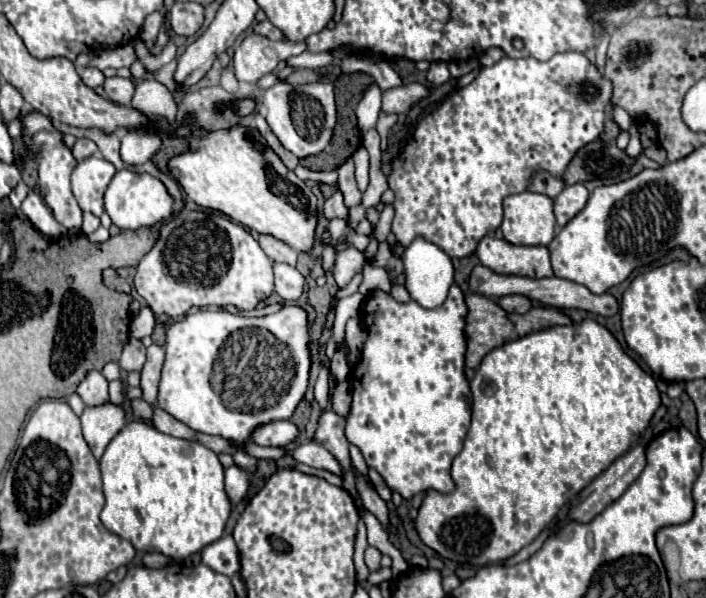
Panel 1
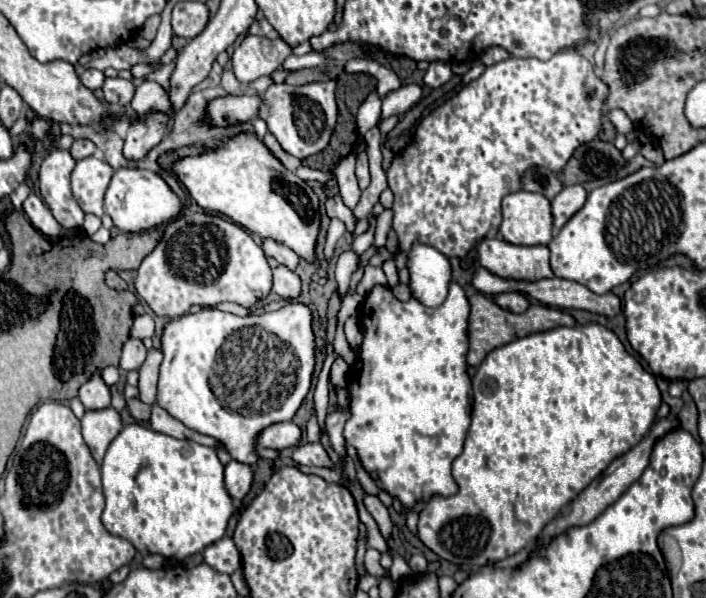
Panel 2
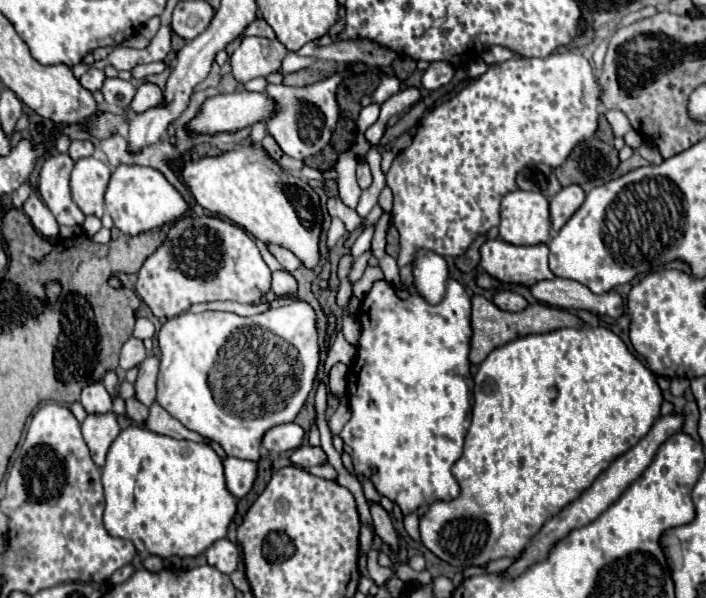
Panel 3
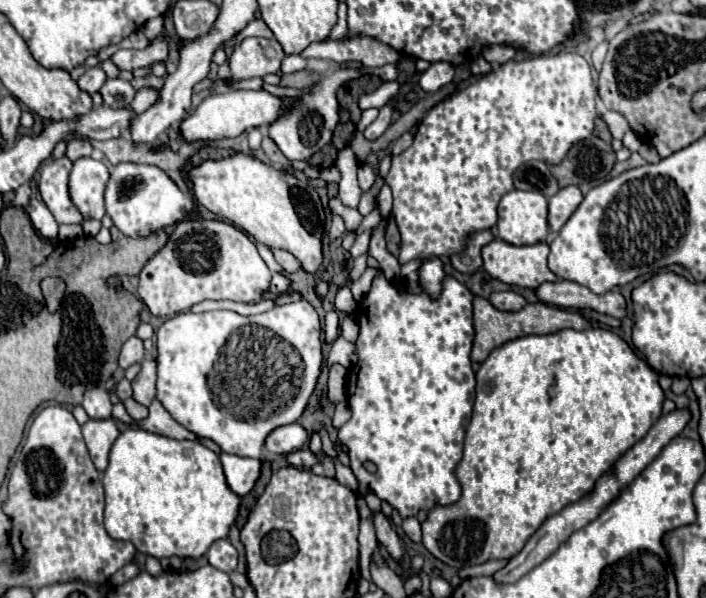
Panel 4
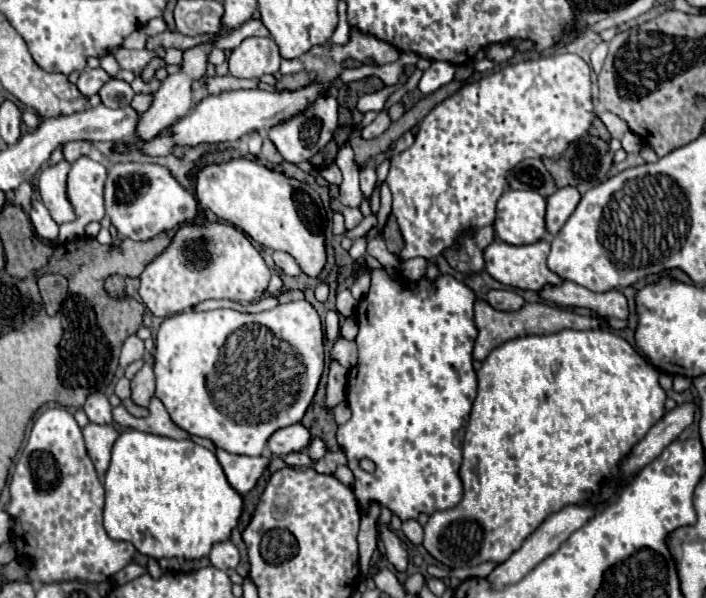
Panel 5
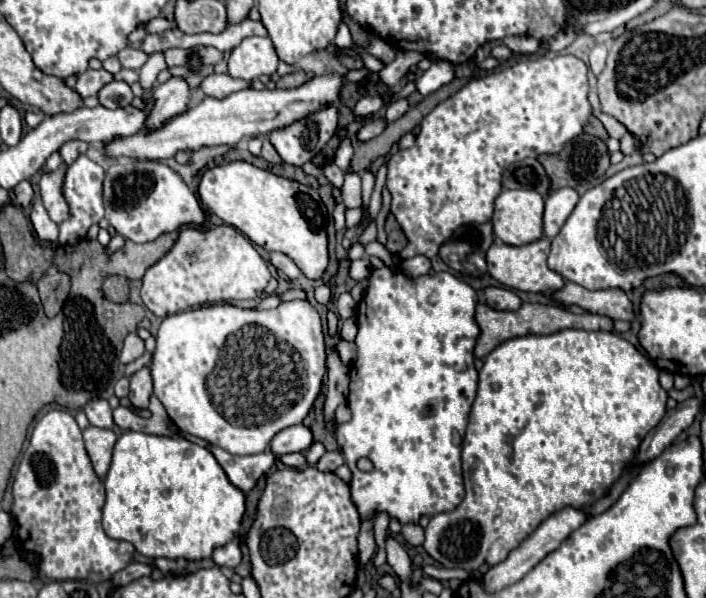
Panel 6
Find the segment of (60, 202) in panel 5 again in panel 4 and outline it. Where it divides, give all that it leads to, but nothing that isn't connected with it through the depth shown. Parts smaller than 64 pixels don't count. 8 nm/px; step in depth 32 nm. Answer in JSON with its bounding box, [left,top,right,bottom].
[38,156,82,224]

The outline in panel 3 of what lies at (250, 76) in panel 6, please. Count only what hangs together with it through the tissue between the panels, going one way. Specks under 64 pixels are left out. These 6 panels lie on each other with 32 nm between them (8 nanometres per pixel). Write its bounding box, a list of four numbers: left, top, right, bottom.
[230,36,288,82]

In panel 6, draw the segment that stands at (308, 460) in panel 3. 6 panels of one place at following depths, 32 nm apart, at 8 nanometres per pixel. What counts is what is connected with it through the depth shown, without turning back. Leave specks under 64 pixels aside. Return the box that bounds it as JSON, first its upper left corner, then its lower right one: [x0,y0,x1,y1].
[280,452,308,468]

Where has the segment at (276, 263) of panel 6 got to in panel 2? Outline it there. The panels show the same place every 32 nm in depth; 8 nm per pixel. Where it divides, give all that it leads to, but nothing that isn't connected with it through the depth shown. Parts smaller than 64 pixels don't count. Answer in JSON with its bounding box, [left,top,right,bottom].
[262,238,298,268]

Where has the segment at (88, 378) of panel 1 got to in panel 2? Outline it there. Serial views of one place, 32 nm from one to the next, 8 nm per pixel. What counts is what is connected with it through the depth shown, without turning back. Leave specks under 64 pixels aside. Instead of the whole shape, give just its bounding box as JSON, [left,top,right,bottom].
[78,374,110,410]

